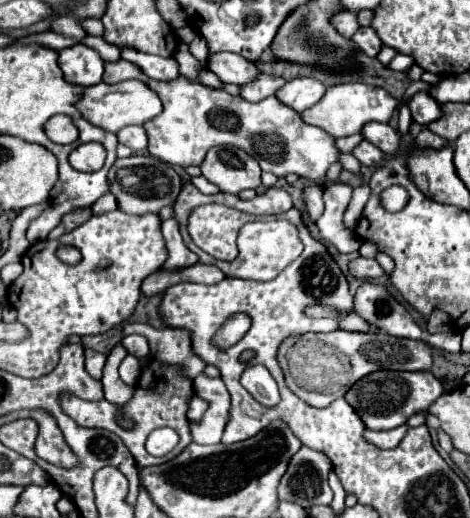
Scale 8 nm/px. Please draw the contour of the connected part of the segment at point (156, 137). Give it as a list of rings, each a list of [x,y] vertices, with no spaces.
[[[118,59],[114,63],[104,63],[106,83],[120,83],[128,79],[148,83],[148,87],[152,87],[152,91],[162,99],[164,111],[156,119],[144,123],[144,129],[148,133],[148,153],[170,165],[200,165],[210,147],[232,145],[246,151],[258,161],[262,171],[270,171],[276,177],[296,173],[298,177],[320,181],[328,167],[340,161],[336,139],[318,127],[302,123],[300,113],[286,107],[276,97],[260,103],[248,103],[242,97],[228,95],[224,89],[210,89],[198,81],[188,81],[184,75],[180,75],[178,81],[160,83],[144,75],[140,67],[130,61]]]

